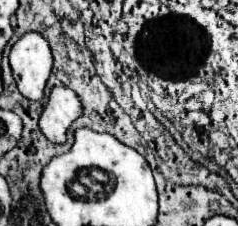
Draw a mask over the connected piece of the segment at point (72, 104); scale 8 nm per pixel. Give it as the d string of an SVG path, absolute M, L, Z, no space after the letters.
M65 85L53 87L49 101L39 117L39 129L51 143L65 143L69 125L81 115L79 97Z

